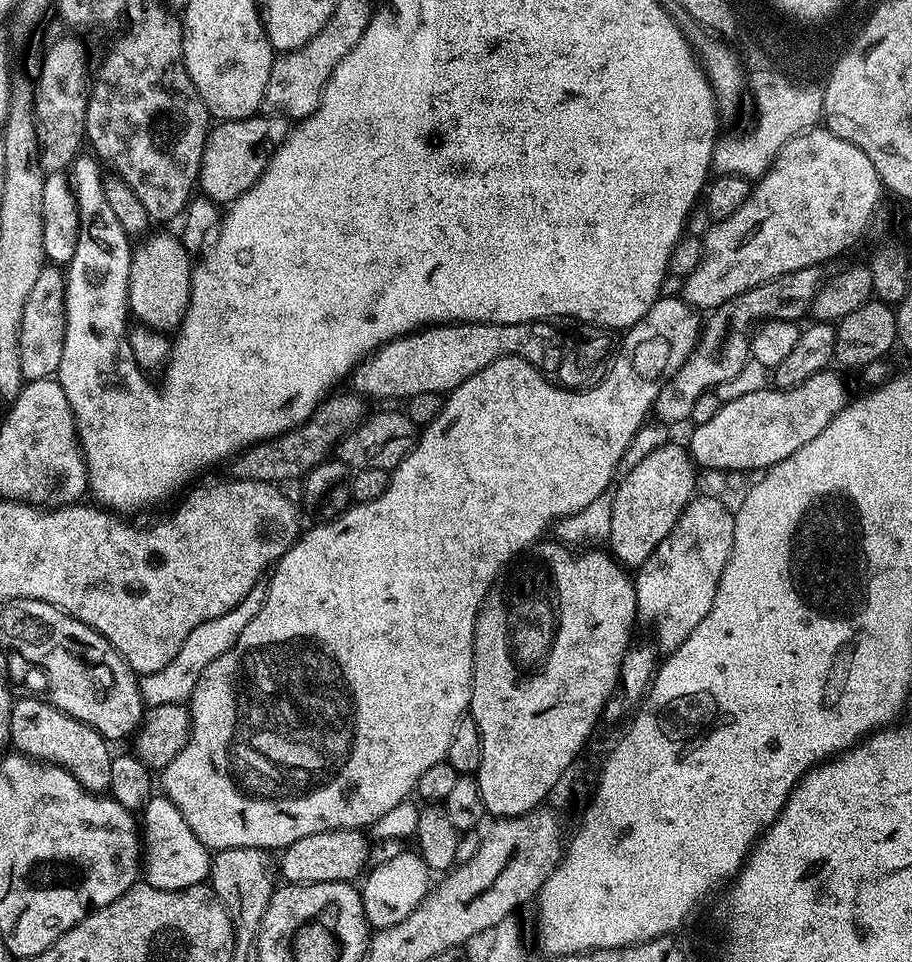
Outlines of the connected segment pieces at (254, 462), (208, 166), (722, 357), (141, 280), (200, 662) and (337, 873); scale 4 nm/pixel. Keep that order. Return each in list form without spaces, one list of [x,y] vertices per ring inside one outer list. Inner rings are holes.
[[[329,395],[314,410],[314,414],[310,414],[310,418],[297,428],[275,436],[272,440],[259,440],[249,448],[237,452],[227,465],[229,466],[227,475],[233,480],[253,480],[267,484],[276,484],[281,482],[280,480],[299,481],[307,476],[310,470],[314,470],[314,466],[318,466],[333,455],[334,447],[346,432],[351,432],[361,420],[365,419],[365,401],[359,395],[336,395]]]
[[[250,114],[244,120],[217,123],[208,133],[200,163],[199,189],[217,205],[228,206],[260,181],[272,156],[288,139],[290,121],[285,116]]]
[[[815,264],[802,270],[794,270],[790,274],[782,274],[770,282],[759,284],[734,298],[730,298],[722,306],[714,309],[709,315],[712,317],[709,320],[707,317],[707,320],[703,323],[700,341],[696,344],[695,351],[692,352],[684,365],[672,375],[668,385],[658,394],[654,405],[655,415],[660,415],[661,417],[657,417],[668,426],[678,423],[679,420],[687,421],[694,410],[694,402],[698,402],[700,396],[719,389],[721,384],[730,382],[730,378],[737,376],[750,363],[754,326],[759,326],[770,320],[795,320],[800,322],[803,321],[804,315],[807,317],[811,313],[812,303],[821,292],[821,288],[826,281],[824,271],[825,269],[821,265]]]
[[[151,235],[142,250],[132,254],[132,265],[129,276],[128,306],[133,317],[136,316],[145,328],[168,334],[168,331],[179,329],[184,322],[188,303],[192,297],[193,257],[184,247],[183,239],[172,236]]]
[[[267,583],[256,584],[254,590],[250,590],[250,594],[246,594],[246,598],[242,598],[242,602],[238,602],[234,610],[222,614],[222,618],[210,618],[210,622],[202,622],[202,626],[194,626],[194,630],[186,634],[186,642],[182,642],[182,650],[178,650],[176,657],[166,667],[157,672],[145,672],[139,677],[140,697],[145,705],[153,708],[191,701],[194,686],[198,686],[198,678],[202,678],[206,666],[210,666],[214,658],[222,658],[222,654],[226,654],[232,649],[234,642],[238,642],[238,634],[242,634],[242,630],[250,626],[250,618],[254,618],[258,610],[262,610],[262,602],[267,593]]]
[[[326,830],[318,834],[306,834],[306,838],[298,838],[289,848],[283,849],[278,860],[278,872],[289,880],[289,885],[317,884],[318,882],[355,881],[355,876],[369,867],[369,837],[360,830]],[[364,868],[364,869],[363,869]],[[361,871],[361,872],[360,872]],[[360,872],[360,873],[359,873]]]

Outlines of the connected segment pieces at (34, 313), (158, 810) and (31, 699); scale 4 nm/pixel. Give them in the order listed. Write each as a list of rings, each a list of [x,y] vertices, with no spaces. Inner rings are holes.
[[[51,274],[34,282],[26,298],[26,310],[22,310],[20,327],[20,357],[25,381],[50,380],[59,373],[62,362],[62,346],[66,338],[66,302],[64,301],[65,281],[55,280]]]
[[[163,794],[153,795],[152,801],[142,809],[142,876],[150,886],[171,892],[205,883],[210,876],[209,849]]]
[[[31,694],[23,698],[25,700],[16,698],[12,701],[8,727],[11,747],[17,753],[31,756],[34,760],[43,760],[46,764],[64,768],[74,774],[74,778],[78,778],[81,786],[89,792],[107,793],[110,786],[110,762],[114,755],[113,749],[108,749],[111,748],[109,741],[98,734],[98,730],[86,726],[86,722],[58,710],[47,700]]]

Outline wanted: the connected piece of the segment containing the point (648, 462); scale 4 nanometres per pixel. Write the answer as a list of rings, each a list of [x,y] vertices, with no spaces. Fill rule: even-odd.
[[[665,442],[657,452],[642,458],[634,470],[623,473],[624,481],[621,484],[619,481],[611,493],[612,507],[606,521],[607,547],[621,565],[639,566],[654,554],[658,542],[674,530],[682,510],[697,495],[696,475],[698,469],[688,455],[687,447],[672,442]]]

